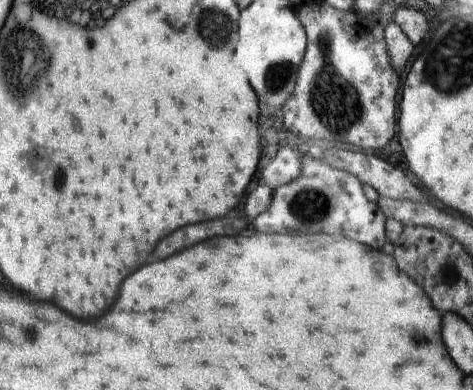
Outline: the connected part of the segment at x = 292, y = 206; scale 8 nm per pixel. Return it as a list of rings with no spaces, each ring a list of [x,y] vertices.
[[[303,155],[302,174],[294,182],[273,190],[273,199],[264,214],[254,222],[262,234],[342,234],[370,248],[382,248],[386,238],[385,217],[376,202],[366,199],[362,183],[353,174],[334,168],[322,160]]]

